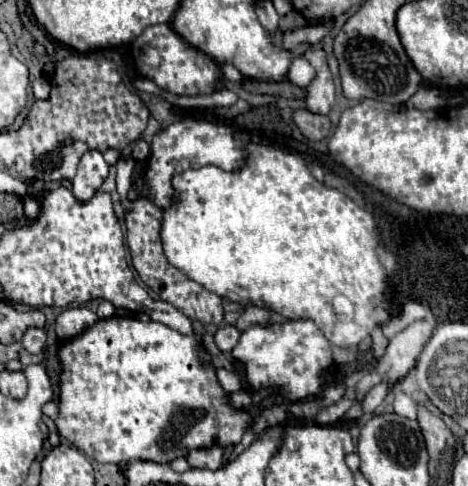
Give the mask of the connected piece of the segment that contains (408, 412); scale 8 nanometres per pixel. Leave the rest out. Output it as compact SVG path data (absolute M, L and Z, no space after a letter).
M403 391L395 393L393 409L395 409L397 415L403 415L407 419L417 419L417 403L407 393L403 393Z

